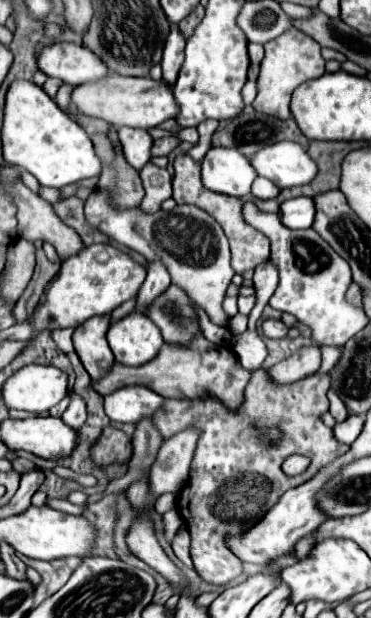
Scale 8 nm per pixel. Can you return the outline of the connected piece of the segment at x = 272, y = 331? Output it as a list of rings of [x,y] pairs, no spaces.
[[[266,320],[264,322],[264,334],[268,338],[286,338],[288,336],[288,326],[280,320]]]

